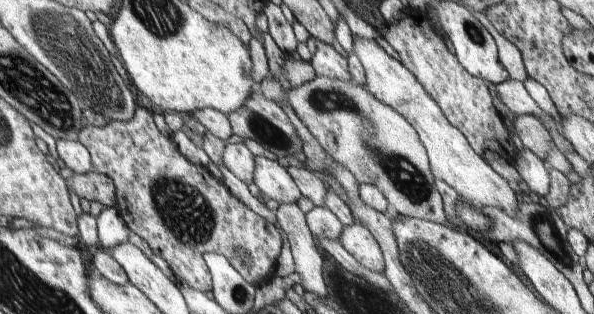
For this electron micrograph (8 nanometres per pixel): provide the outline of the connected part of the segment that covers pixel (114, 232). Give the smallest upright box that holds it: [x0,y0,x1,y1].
[96,207,133,249]

